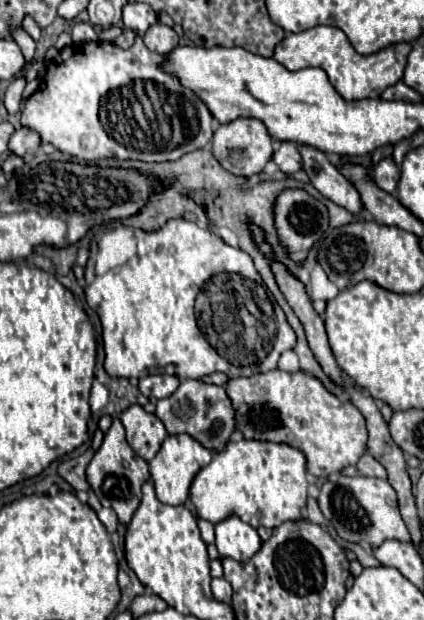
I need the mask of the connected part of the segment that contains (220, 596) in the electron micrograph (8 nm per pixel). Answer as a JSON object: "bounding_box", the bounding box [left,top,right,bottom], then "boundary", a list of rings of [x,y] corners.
{"bounding_box":[212,578,232,604],"boundary":[[[214,578],[212,580],[212,596],[218,602],[230,604],[232,602],[232,586],[224,578]]]}

